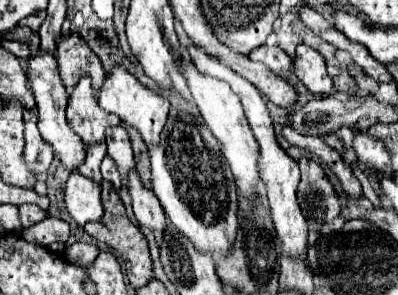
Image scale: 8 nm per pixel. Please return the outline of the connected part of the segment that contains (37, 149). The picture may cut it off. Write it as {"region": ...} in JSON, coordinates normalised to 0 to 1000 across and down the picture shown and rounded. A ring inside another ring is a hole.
{"region":[[[60,373],[60,414],[65,414],[65,556],[70,569],[90,590],[90,597],[111,597],[126,549],[131,549],[131,495],[121,495],[121,481],[111,481],[111,468],[95,447],[95,386],[85,373]]]}

